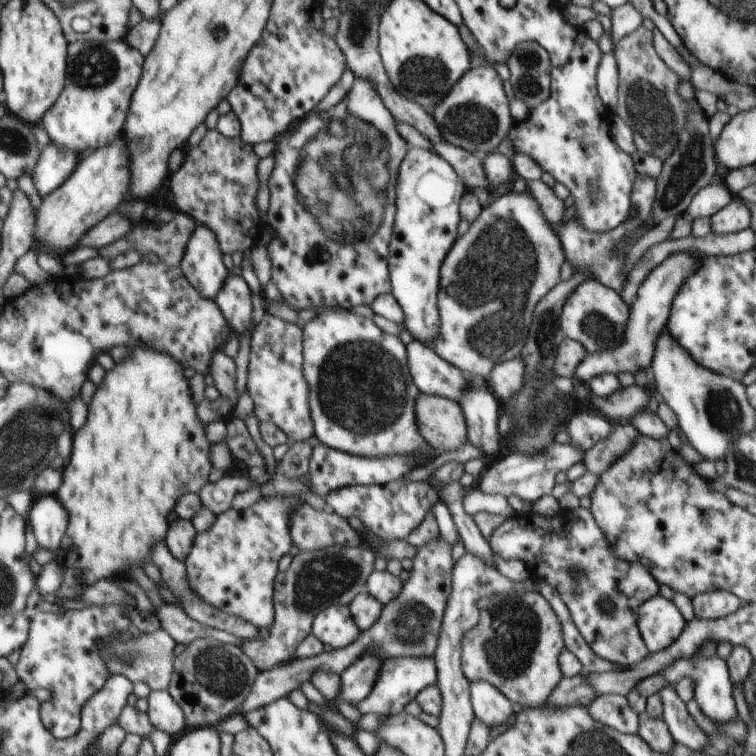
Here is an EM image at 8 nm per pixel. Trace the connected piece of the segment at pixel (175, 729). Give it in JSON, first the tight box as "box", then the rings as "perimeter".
{"box":[146,690,187,736],"perimeter":[[[168,690],[152,691],[147,701],[149,707],[146,713],[156,729],[176,736],[187,726],[183,708]]]}

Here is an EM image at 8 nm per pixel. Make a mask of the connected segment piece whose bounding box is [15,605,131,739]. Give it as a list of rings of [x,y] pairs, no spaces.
[[[92,605],[91,608],[83,610],[67,610],[64,614],[37,612],[31,620],[30,638],[24,643],[20,659],[15,665],[17,675],[28,688],[48,689],[51,692],[51,699],[42,704],[42,721],[51,731],[56,739],[67,739],[74,736],[81,727],[81,710],[85,702],[98,692],[109,677],[109,670],[99,655],[100,641],[106,641],[109,636],[118,635],[130,628],[131,621],[122,612],[121,606]]]

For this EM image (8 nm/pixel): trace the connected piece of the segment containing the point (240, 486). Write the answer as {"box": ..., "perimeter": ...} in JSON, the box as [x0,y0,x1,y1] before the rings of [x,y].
{"box":[198,476,252,515],"perimeter":[[[224,476],[216,483],[206,482],[198,493],[201,503],[215,515],[221,515],[232,506],[232,500],[238,492],[248,490],[252,485],[249,477]]]}

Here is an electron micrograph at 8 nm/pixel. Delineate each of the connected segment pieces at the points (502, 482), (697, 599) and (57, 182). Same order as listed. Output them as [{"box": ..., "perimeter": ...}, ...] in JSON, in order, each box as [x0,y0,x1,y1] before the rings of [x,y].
[{"box":[475,440,586,504],"perimeter":[[[552,440],[544,447],[544,450],[534,454],[517,452],[501,456],[494,463],[488,465],[475,485],[487,495],[501,494],[507,498],[514,494],[514,496],[520,496],[522,500],[528,500],[534,504],[542,496],[551,494],[555,476],[560,471],[570,470],[577,462],[584,461],[585,455],[586,452],[572,444],[561,444]]]},{"box":[693,591,742,619],"perimeter":[[[712,591],[694,595],[693,610],[696,617],[701,619],[719,619],[736,612],[742,601],[728,591]]]},{"box":[32,143,81,198],"perimeter":[[[49,143],[42,148],[41,158],[32,174],[41,198],[54,192],[75,171],[81,161],[79,152]]]}]

